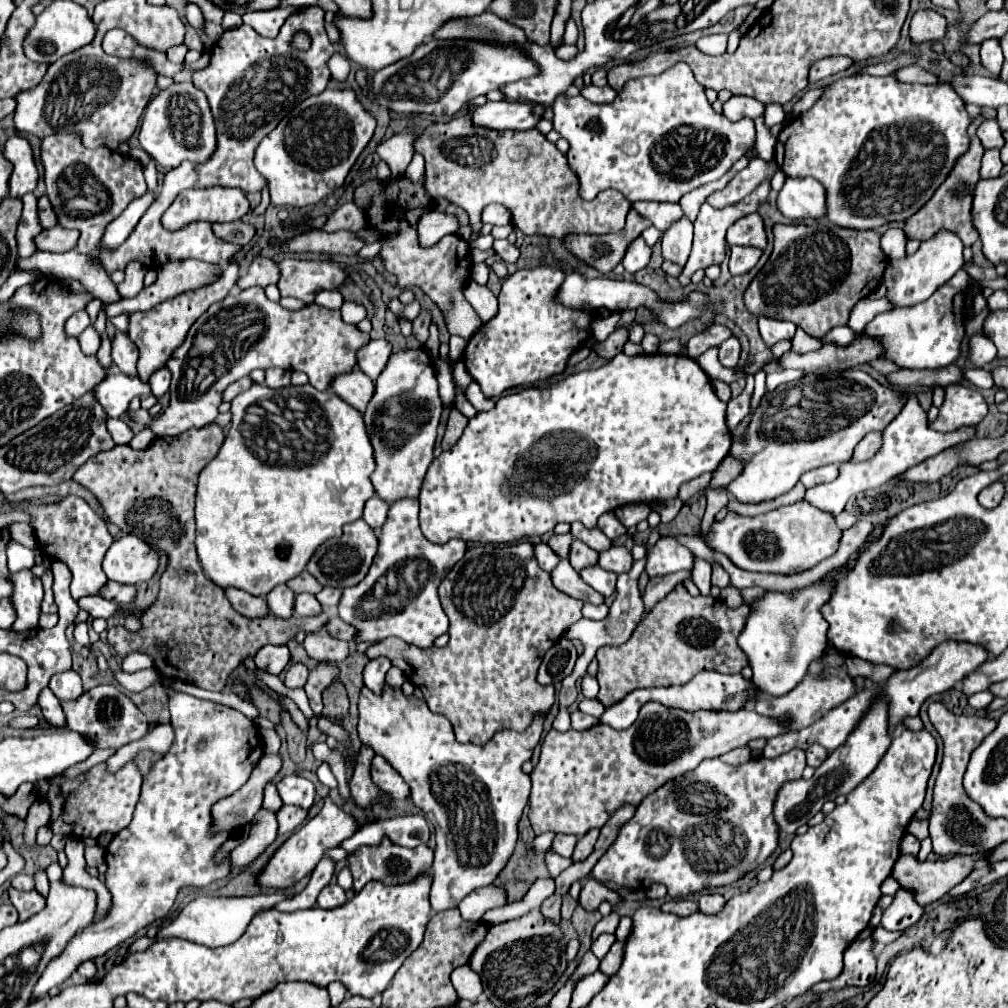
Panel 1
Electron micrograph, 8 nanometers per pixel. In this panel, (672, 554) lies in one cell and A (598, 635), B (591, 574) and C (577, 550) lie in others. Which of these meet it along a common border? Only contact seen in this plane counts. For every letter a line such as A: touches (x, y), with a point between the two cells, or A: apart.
A: touches (646, 561)
B: apart
C: apart

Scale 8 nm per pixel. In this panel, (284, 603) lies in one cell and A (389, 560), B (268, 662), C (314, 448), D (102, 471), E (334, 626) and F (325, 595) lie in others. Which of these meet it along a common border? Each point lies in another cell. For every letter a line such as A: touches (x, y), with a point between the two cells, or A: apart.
A: apart
B: apart
C: touches (274, 587)
D: touches (278, 616)
E: apart
F: apart

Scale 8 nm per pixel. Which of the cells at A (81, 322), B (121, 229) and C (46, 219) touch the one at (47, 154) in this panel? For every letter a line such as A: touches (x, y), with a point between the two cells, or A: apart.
A: apart
B: touches (118, 216)
C: touches (53, 208)

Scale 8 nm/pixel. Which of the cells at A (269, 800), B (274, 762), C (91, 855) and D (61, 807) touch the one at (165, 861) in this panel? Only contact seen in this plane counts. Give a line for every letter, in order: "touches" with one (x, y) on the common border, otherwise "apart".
A: apart
B: touches (225, 797)
C: touches (104, 855)
D: touches (134, 808)

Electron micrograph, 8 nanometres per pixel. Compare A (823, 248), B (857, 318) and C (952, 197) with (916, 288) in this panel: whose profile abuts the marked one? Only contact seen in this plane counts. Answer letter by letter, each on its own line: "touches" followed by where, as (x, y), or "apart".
A: touches (883, 271)
B: touches (888, 301)
C: touches (948, 231)

